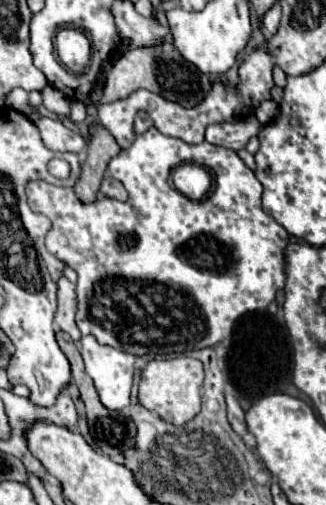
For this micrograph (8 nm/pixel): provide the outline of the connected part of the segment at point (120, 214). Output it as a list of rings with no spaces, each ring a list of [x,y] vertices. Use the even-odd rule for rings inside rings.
[[[152,127],[146,133],[138,135],[136,141],[128,149],[122,149],[108,163],[106,175],[124,183],[124,187],[128,191],[128,201],[122,203],[122,201],[116,201],[110,197],[102,197],[102,199],[96,199],[92,203],[82,203],[76,197],[72,187],[56,187],[56,185],[50,185],[46,181],[32,181],[26,187],[30,209],[46,215],[52,221],[52,229],[46,235],[48,251],[78,273],[76,323],[78,323],[78,329],[82,331],[82,335],[92,335],[92,337],[96,337],[96,341],[100,345],[110,345],[114,349],[120,349],[120,351],[126,351],[126,353],[132,353],[138,357],[148,355],[148,353],[150,355],[178,355],[178,353],[188,353],[194,349],[206,349],[206,347],[218,345],[224,337],[228,337],[232,333],[232,325],[236,323],[238,317],[242,317],[244,313],[250,313],[250,311],[260,311],[260,309],[264,311],[276,299],[276,291],[280,291],[284,287],[284,249],[288,245],[288,231],[272,215],[268,215],[262,209],[262,183],[246,167],[246,163],[236,155],[236,151],[226,149],[226,147],[216,147],[216,145],[210,145],[206,141],[200,145],[188,145],[182,139],[162,135],[156,127]],[[184,163],[196,163],[196,165],[202,165],[206,169],[212,169],[214,193],[210,193],[210,197],[194,201],[194,199],[184,197],[178,189],[170,187],[170,183],[168,183],[170,171],[176,169],[178,165],[184,165]]]

